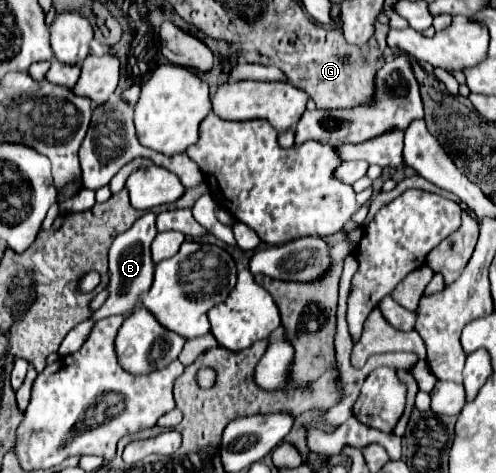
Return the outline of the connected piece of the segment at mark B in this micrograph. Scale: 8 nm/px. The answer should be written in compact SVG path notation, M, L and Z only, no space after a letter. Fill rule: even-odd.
M146 211L126 233L118 235L110 247L110 283L108 301L94 313L92 319L100 321L110 315L126 313L130 311L136 301L150 289L152 277L154 277L154 263L150 257L150 243L156 235L156 215L152 211Z

